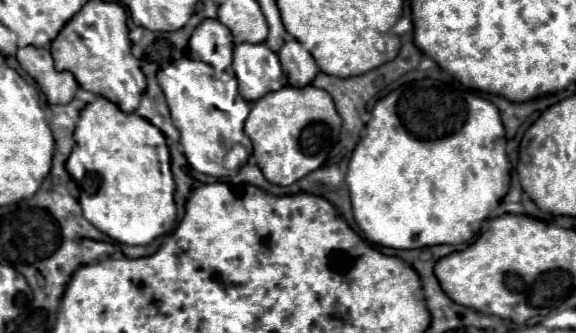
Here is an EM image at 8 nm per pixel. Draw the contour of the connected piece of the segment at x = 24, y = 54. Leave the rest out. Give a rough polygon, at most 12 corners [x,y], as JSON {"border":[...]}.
{"border":[[19,48],[17,62],[49,104],[69,104],[79,84],[55,70],[49,48]]}

